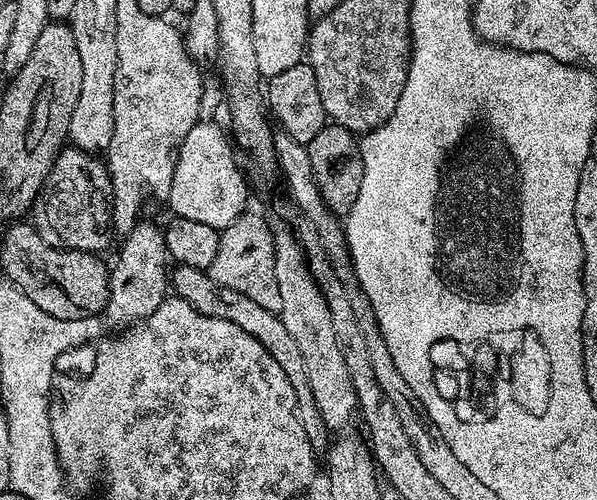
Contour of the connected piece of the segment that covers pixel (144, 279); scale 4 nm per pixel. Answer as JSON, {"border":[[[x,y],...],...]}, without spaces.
{"border":[[[138,221],[137,225],[127,231],[124,235],[125,243],[117,254],[117,263],[112,263],[109,275],[109,303],[103,311],[103,322],[106,327],[128,328],[134,322],[144,322],[147,316],[151,316],[151,312],[155,312],[155,308],[159,308],[159,304],[163,304],[170,289],[171,259],[165,243],[165,231],[160,225],[157,227],[155,223],[145,221]]]}

